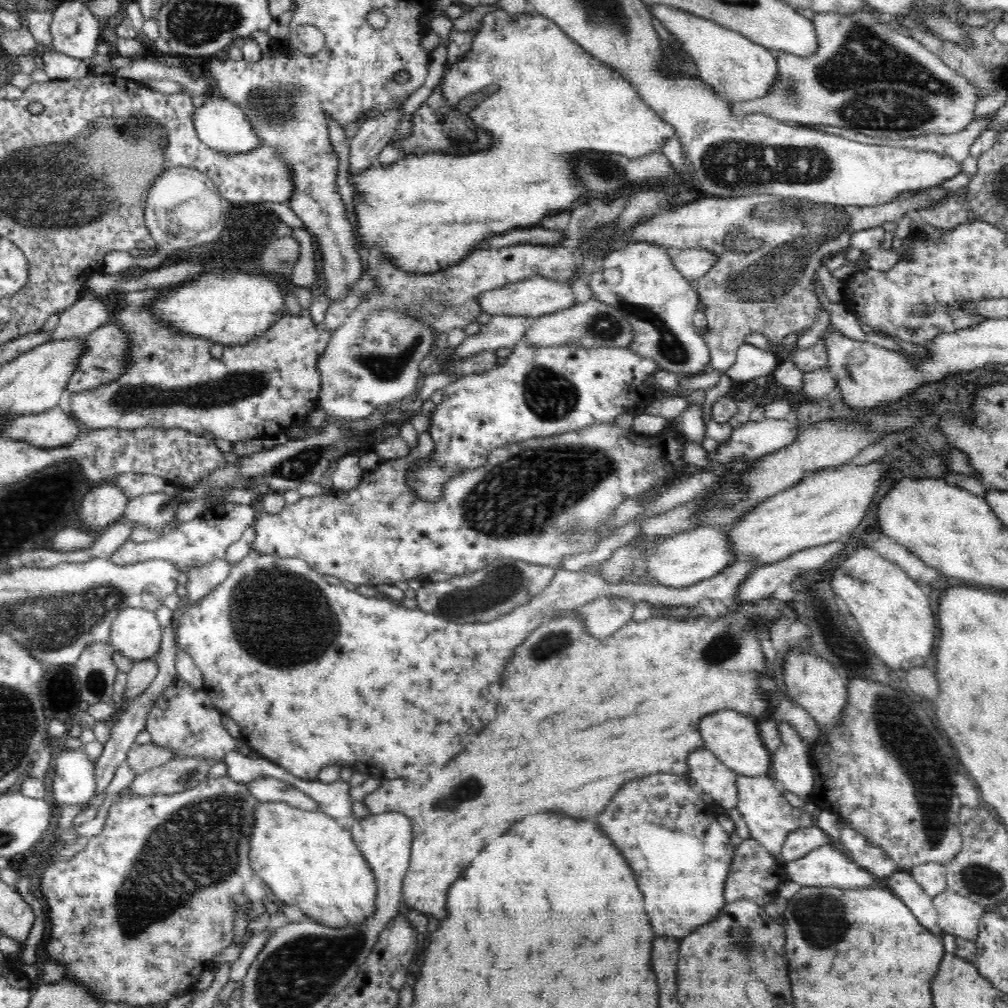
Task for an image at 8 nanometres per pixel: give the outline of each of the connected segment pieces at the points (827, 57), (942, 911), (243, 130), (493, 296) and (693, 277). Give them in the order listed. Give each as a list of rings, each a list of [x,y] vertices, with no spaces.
[[[870,5],[867,8],[866,12],[860,14],[817,14],[813,23],[820,44],[819,51],[810,59],[777,54],[779,82],[773,91],[764,98],[734,103],[731,112],[739,118],[760,115],[766,119],[805,127],[836,126],[872,137],[887,135],[897,143],[922,135],[960,132],[974,117],[978,86],[970,84],[968,78],[949,68],[938,56],[904,31],[890,25],[888,21],[881,22],[869,16],[869,10],[874,8]]]
[[[950,888],[934,896],[932,904],[936,909],[936,924],[942,927],[944,933],[976,940],[977,925],[986,912],[984,906],[960,896]]]
[[[206,97],[202,107],[194,110],[192,124],[199,140],[212,149],[218,149],[218,151],[245,152],[246,149],[258,149],[261,146],[259,140],[251,134],[252,127],[242,115],[242,111],[238,111],[232,103],[218,100],[216,97]]]
[[[540,275],[531,276],[512,284],[506,284],[502,288],[489,289],[480,292],[475,298],[479,310],[488,314],[506,314],[506,316],[523,316],[536,318],[549,315],[574,306],[574,289],[572,281],[568,279],[546,279]]]
[[[688,248],[677,250],[672,254],[674,265],[683,277],[693,284],[701,282],[702,277],[716,262],[716,255],[703,248]]]

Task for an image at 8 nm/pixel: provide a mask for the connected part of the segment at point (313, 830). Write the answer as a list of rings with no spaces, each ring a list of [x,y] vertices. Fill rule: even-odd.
[[[258,802],[253,806],[247,838],[247,858],[256,872],[282,902],[298,906],[318,924],[337,928],[361,924],[373,913],[376,886],[364,858],[353,844],[349,826],[343,826],[322,811],[308,812],[289,806],[286,802]]]

